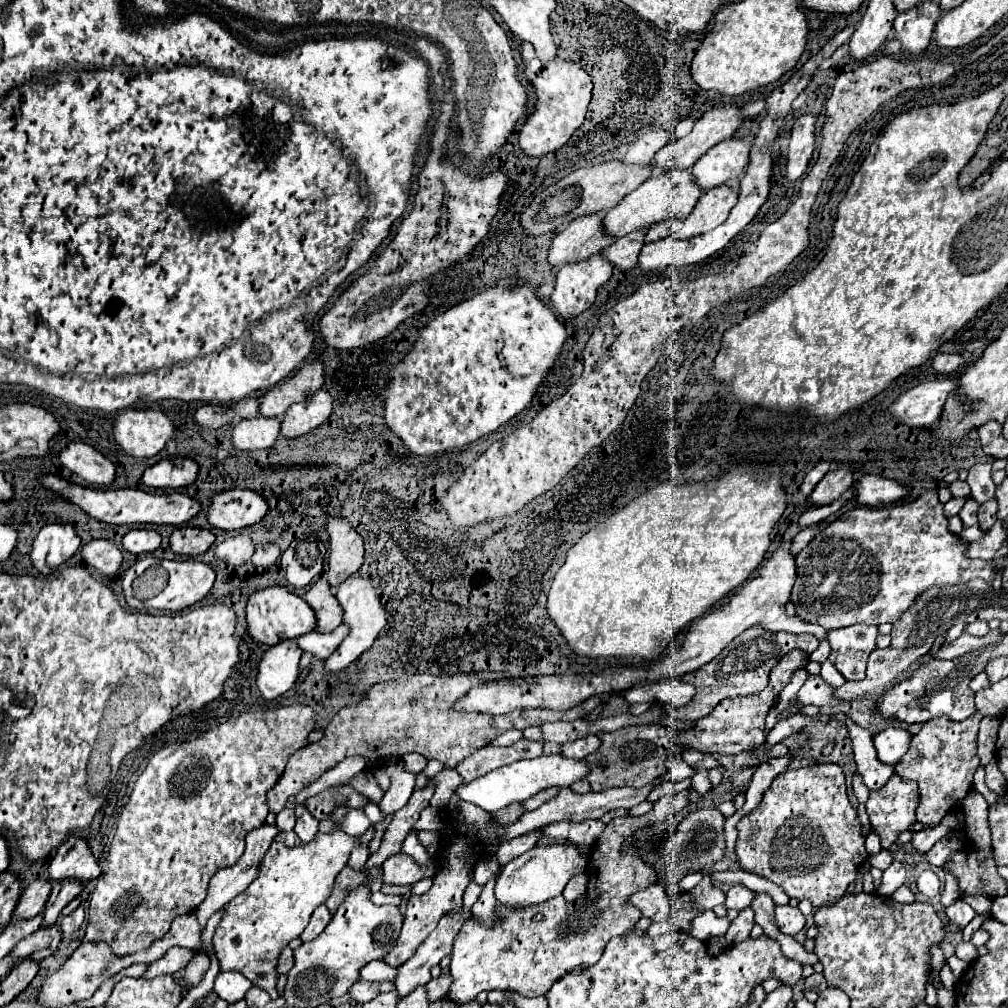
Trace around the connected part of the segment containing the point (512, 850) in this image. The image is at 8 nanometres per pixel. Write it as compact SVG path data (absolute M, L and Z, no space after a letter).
M532 831L532 833L526 833L522 835L520 839L510 839L510 841L504 841L498 851L496 851L496 859L500 865L506 865L510 859L526 853L530 847L536 845L536 841L540 841L540 835L538 831Z

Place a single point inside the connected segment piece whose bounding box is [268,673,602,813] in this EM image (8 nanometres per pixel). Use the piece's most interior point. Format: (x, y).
(414, 714)

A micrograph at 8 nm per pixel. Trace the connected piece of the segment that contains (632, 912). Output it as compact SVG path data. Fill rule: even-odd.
M684 789L674 795L664 795L658 799L646 815L640 817L616 817L606 825L602 837L590 849L588 863L596 863L590 869L588 887L576 901L566 901L562 895L540 905L530 905L526 909L506 909L496 907L498 923L486 927L478 917L470 917L464 929L454 939L452 949L452 987L448 997L456 1003L472 1001L480 991L506 989L520 993L522 997L544 995L554 981L564 977L574 967L594 965L612 937L624 935L642 917L640 909L634 907L628 897L656 883L658 873L654 867L644 863L634 847L635 832L652 825L654 821L668 821L688 807L690 791ZM624 845L628 845L624 853ZM536 913L542 913L540 921L532 921Z

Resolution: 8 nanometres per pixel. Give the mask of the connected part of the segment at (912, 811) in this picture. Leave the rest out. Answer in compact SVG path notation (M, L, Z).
M892 775L890 781L870 793L866 811L870 815L872 829L880 835L882 847L894 845L898 835L916 823L918 807L918 785L914 781L902 781Z

